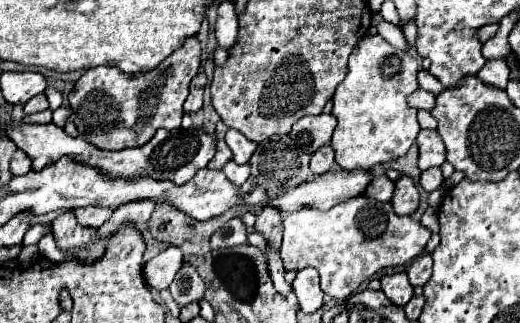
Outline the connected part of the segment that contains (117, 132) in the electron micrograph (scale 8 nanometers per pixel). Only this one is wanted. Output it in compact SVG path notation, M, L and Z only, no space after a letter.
M190 37L178 51L148 73L124 73L118 67L106 65L88 69L68 95L72 119L80 137L98 149L120 151L126 147L146 145L160 127L178 129L190 81L200 69L200 53L202 49L198 39Z

